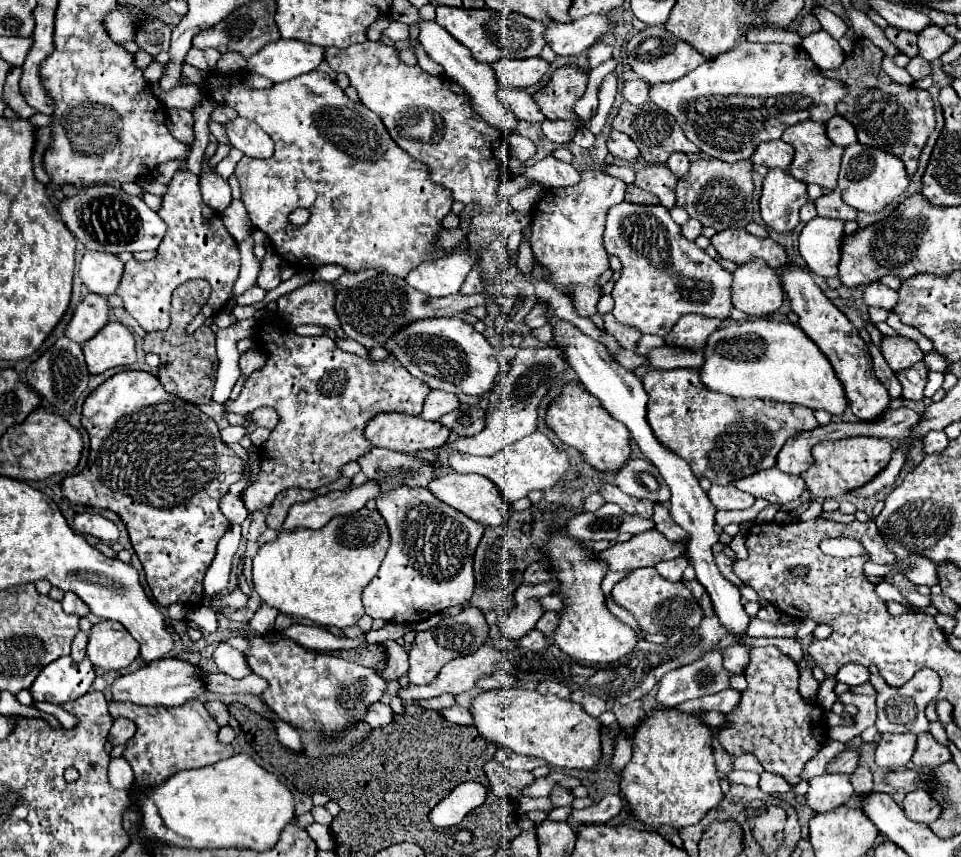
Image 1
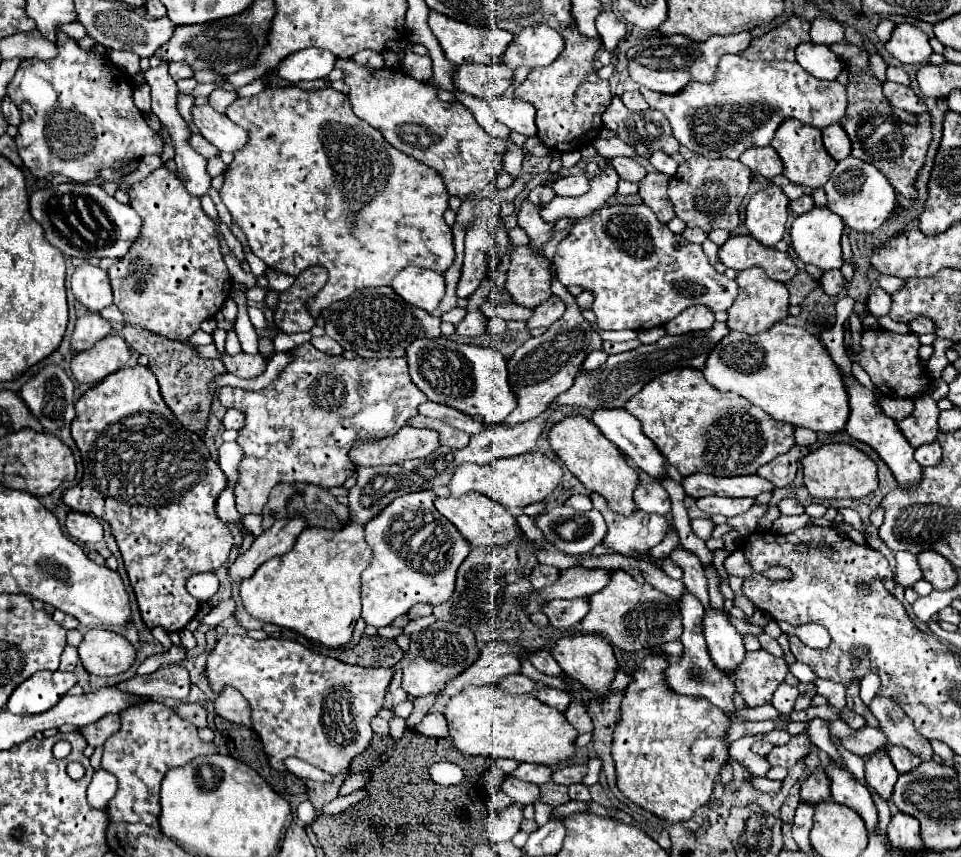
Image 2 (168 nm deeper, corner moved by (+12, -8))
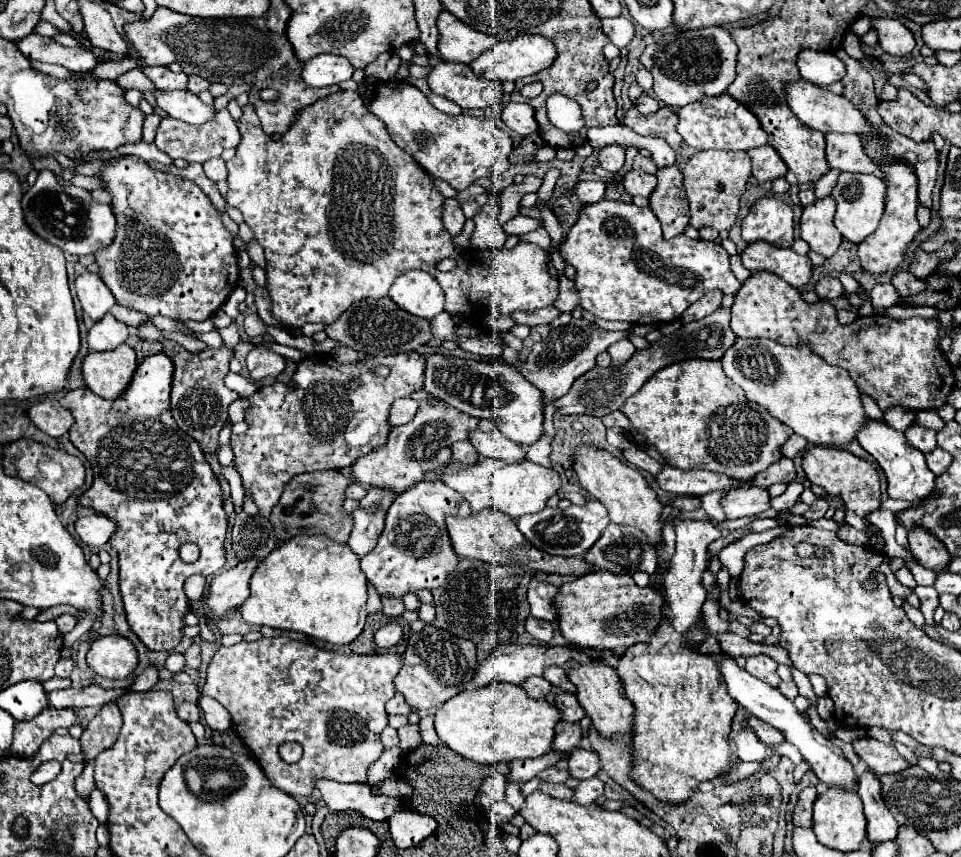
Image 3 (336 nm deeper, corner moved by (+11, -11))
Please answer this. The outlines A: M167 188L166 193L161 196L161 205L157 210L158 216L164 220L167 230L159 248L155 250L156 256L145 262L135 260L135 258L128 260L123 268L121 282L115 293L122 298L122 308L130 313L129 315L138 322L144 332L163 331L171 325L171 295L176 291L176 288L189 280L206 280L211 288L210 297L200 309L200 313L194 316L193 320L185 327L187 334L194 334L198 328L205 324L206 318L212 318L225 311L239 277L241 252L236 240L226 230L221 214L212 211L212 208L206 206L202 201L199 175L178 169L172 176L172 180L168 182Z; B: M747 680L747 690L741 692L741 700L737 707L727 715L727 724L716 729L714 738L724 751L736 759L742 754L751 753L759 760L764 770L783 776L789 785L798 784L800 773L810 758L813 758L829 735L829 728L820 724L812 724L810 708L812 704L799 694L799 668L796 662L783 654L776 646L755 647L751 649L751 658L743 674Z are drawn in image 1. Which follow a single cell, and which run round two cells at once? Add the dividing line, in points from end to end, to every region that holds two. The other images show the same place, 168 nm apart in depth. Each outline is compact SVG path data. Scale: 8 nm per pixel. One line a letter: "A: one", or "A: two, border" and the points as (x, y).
A: one
B: one

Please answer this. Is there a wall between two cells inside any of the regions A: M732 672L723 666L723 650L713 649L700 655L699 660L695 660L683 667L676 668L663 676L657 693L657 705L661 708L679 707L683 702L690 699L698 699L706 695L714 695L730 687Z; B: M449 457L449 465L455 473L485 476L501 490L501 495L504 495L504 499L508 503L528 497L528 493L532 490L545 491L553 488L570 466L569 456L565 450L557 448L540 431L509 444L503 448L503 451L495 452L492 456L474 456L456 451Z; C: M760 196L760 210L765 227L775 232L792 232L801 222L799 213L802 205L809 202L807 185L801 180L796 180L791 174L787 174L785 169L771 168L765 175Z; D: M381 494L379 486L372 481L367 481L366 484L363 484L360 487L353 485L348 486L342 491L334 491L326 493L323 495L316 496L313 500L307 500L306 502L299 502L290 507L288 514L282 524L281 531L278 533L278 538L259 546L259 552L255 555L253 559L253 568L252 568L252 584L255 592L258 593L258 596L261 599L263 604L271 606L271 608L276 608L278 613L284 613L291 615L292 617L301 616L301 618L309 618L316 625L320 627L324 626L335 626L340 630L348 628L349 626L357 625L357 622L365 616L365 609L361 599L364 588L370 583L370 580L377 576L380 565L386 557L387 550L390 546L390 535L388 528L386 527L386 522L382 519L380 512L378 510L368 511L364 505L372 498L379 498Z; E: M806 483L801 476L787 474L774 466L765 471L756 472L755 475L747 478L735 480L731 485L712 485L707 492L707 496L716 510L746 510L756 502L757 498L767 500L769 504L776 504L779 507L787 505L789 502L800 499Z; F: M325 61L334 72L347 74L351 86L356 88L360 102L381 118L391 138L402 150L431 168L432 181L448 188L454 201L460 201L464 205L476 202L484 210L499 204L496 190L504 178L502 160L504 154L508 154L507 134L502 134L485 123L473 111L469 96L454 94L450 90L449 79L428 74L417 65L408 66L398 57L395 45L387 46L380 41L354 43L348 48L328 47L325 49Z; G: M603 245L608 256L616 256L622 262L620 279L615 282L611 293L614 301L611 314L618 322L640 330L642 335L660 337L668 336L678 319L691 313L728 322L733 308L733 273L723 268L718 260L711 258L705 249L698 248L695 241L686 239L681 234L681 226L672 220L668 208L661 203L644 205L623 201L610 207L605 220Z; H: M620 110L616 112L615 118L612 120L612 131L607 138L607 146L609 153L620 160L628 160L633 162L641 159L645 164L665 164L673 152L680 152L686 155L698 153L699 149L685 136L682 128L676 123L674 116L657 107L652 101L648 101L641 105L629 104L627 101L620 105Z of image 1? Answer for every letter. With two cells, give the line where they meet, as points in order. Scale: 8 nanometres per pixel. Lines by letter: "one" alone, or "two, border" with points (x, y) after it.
A: one
B: one
C: one
D: two, border (363, 507), (347, 514), (336, 515), (319, 528), (299, 527), (283, 529), (281, 531)
E: two, border (730, 485), (751, 493), (756, 498)
F: one
G: one
H: two, border (612, 129), (622, 131), (633, 141), (638, 149), (640, 158)

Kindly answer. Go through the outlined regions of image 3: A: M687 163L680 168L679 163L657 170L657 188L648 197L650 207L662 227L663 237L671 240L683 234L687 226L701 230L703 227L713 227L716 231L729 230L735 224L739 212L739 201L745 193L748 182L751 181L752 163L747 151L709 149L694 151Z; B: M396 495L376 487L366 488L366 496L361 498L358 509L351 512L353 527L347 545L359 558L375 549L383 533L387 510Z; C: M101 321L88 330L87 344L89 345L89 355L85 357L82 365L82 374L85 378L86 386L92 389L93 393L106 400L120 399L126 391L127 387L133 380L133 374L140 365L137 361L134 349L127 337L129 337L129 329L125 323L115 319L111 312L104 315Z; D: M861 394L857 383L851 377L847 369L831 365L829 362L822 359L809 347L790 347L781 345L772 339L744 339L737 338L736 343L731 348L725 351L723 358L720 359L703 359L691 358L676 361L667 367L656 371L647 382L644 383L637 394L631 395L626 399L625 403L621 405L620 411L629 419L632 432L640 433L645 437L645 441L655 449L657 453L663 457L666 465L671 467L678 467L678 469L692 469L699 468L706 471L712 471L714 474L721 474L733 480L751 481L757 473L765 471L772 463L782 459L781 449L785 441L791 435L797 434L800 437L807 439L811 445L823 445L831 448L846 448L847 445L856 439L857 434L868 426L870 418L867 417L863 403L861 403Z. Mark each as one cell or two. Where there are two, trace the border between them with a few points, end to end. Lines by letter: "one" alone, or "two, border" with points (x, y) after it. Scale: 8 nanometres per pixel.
A: two, border (682, 168), (682, 186), (688, 203), (690, 224)
B: one
C: two, border (125, 343), (123, 342), (108, 350), (90, 352)
D: two, border (720, 359), (722, 370), (741, 389), (744, 395), (749, 400), (766, 408), (794, 433)

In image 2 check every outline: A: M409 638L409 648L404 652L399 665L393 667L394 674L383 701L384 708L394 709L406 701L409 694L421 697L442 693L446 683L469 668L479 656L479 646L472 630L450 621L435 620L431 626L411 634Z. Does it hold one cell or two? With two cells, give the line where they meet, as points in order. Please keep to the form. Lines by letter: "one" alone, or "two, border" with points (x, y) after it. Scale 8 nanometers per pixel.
A: two, border (399, 665), (402, 672), (400, 684), (408, 694)

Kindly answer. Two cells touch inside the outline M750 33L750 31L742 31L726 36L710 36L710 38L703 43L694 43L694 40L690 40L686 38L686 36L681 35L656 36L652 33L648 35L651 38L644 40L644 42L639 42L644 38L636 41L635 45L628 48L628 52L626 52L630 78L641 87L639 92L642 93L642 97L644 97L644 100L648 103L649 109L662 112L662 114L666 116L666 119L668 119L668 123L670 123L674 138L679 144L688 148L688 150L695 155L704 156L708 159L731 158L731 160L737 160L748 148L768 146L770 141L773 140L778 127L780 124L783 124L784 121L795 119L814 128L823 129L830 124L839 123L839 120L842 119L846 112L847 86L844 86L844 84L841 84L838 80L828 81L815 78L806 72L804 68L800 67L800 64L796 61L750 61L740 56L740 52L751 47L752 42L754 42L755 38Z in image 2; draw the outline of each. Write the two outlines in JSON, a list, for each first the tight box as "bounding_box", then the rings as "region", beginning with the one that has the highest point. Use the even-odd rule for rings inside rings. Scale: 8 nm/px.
[{"bounding_box":[626,31,755,95],"region":[[[742,31],[726,36],[710,36],[703,43],[694,43],[694,40],[681,35],[656,36],[652,33],[648,35],[651,38],[644,42],[639,42],[644,38],[636,41],[635,45],[626,52],[630,78],[640,87],[667,95],[680,92],[689,82],[712,82],[722,56],[740,55],[740,52],[751,47],[755,38],[750,33],[750,31]]]},{"bounding_box":[639,54,847,159],"region":[[[726,54],[717,64],[715,77],[709,83],[689,82],[683,90],[676,94],[661,94],[641,87],[639,92],[648,103],[649,109],[662,112],[674,138],[695,155],[708,159],[739,159],[748,148],[764,147],[770,144],[780,124],[789,119],[799,120],[814,128],[823,129],[839,123],[847,108],[847,86],[838,80],[820,80],[811,76],[796,61],[771,60],[750,61],[738,54]]]}]

